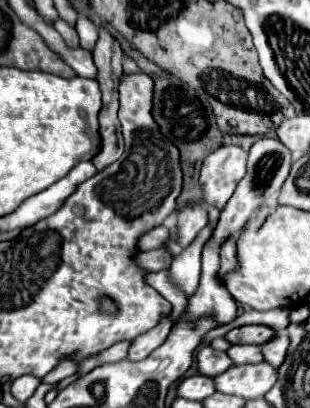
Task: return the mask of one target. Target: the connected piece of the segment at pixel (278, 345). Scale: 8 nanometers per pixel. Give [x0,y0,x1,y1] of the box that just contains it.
[261,335,289,369]

